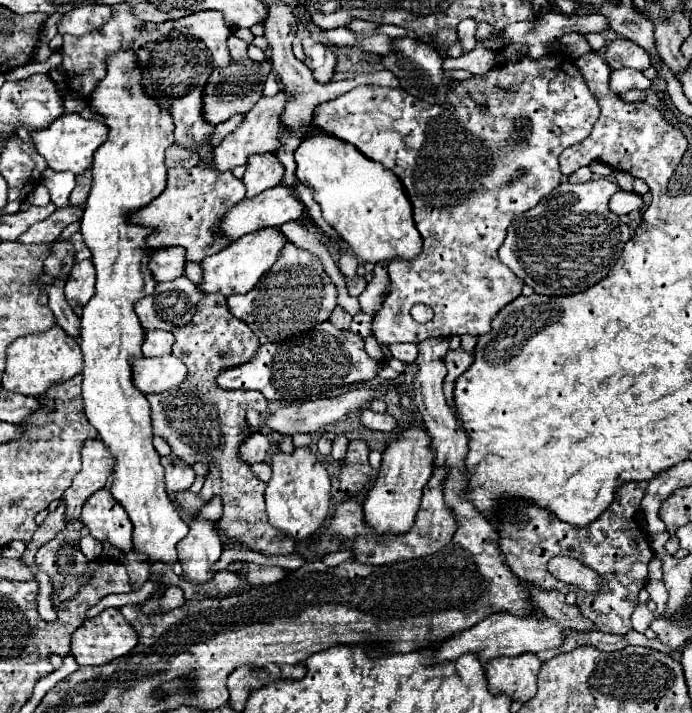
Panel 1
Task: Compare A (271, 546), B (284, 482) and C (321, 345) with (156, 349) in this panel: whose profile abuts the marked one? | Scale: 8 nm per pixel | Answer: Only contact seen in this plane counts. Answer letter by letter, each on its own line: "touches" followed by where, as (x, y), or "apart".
A: touches (173, 342)
B: apart
C: apart

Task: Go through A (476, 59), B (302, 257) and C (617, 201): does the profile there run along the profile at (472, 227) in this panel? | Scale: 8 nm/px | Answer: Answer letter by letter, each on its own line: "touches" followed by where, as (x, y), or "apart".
A: touches (488, 71)
B: apart
C: apart

